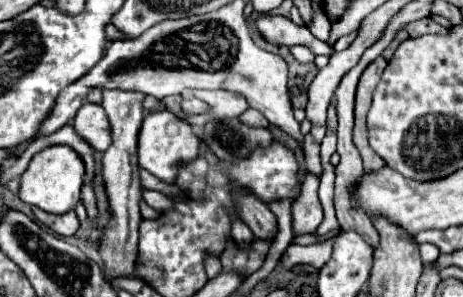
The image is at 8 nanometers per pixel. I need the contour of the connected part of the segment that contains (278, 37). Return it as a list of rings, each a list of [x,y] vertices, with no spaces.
[[[259,16],[257,20],[259,32],[263,34],[263,38],[271,44],[285,44],[285,46],[307,46],[313,54],[333,54],[333,48],[327,46],[325,42],[317,40],[307,26],[297,26],[293,24],[289,18],[281,18],[281,16]]]

